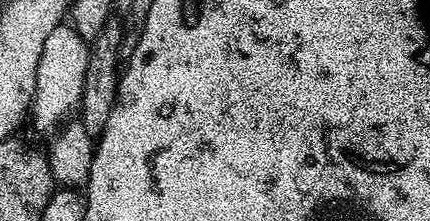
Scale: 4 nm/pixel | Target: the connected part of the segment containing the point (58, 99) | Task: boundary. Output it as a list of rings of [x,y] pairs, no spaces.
[[[69,23],[58,24],[48,34],[41,50],[40,65],[37,66],[36,86],[30,107],[30,119],[38,131],[54,131],[72,109],[75,111],[79,107],[85,84],[88,49],[87,41]]]

